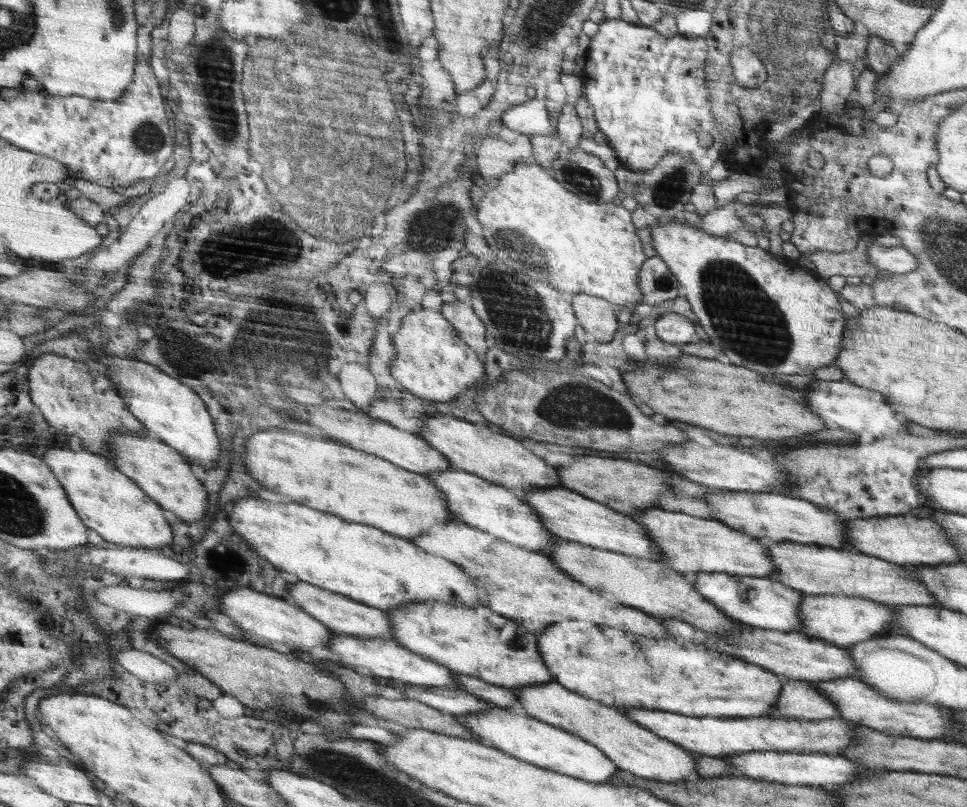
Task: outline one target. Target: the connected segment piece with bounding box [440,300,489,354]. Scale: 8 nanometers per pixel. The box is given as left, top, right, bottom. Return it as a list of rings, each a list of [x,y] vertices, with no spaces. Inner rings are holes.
[[[459,300],[443,302],[440,312],[442,316],[446,317],[446,320],[454,325],[457,335],[472,347],[474,352],[485,354],[488,351],[486,328],[468,300],[465,302]]]

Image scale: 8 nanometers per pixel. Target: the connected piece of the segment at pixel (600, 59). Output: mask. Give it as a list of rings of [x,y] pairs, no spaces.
[[[607,19],[599,24],[599,32],[591,39],[588,56],[585,60],[583,72],[580,75],[582,83],[584,83],[584,96],[588,100],[588,106],[594,112],[594,120],[597,127],[602,134],[606,134],[608,145],[616,153],[620,166],[626,166],[627,169],[633,171],[650,170],[656,166],[656,163],[666,156],[666,154],[680,154],[687,160],[692,160],[692,164],[700,166],[702,173],[706,175],[711,170],[712,166],[716,164],[722,152],[722,140],[719,137],[714,138],[714,143],[710,147],[702,147],[698,143],[698,136],[700,132],[708,132],[716,136],[716,126],[713,124],[711,116],[712,102],[710,102],[710,94],[706,92],[704,86],[704,64],[706,64],[706,57],[708,56],[707,39],[705,37],[690,38],[682,35],[676,35],[672,38],[665,38],[660,36],[654,28],[642,24],[626,22],[623,19]]]

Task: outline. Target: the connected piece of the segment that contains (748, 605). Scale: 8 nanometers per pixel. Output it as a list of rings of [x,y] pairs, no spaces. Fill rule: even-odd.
[[[698,572],[695,589],[702,592],[702,596],[720,607],[732,619],[738,619],[754,627],[798,633],[802,630],[800,619],[800,604],[806,594],[793,590],[770,577],[758,578],[752,576],[736,576],[724,573]]]

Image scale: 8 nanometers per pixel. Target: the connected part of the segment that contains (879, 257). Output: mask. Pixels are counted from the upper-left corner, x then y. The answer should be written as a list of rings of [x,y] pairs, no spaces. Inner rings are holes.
[[[874,242],[868,246],[868,255],[880,271],[890,271],[894,275],[906,274],[918,268],[919,261],[902,245],[883,247]]]

